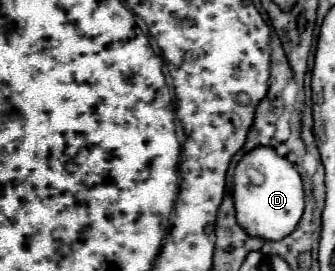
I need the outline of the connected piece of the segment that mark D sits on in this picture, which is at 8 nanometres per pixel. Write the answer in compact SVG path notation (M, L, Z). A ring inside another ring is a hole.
M258 147L246 153L234 173L234 207L236 221L248 235L268 241L280 241L288 237L296 229L304 211L304 189L300 173L292 163L288 163L286 157L276 155L272 147ZM248 167L254 167L264 175L262 185L254 185L248 179Z

